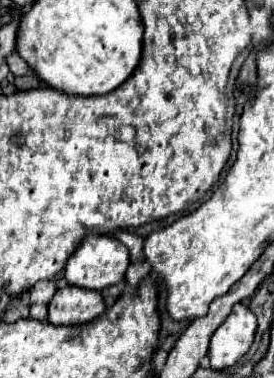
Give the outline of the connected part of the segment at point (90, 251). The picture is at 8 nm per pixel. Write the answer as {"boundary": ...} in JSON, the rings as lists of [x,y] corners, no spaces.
{"boundary":[[[103,234],[103,236],[87,236],[77,250],[69,256],[67,266],[65,266],[65,278],[69,284],[79,286],[79,288],[89,288],[89,290],[103,290],[107,286],[119,284],[125,278],[129,266],[129,250],[113,236]]]}

